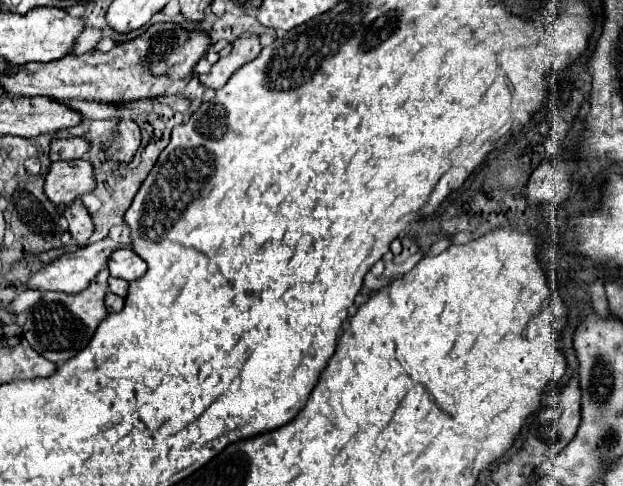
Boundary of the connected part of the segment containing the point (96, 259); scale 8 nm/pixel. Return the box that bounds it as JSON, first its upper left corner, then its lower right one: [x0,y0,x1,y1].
[26,239,122,295]

